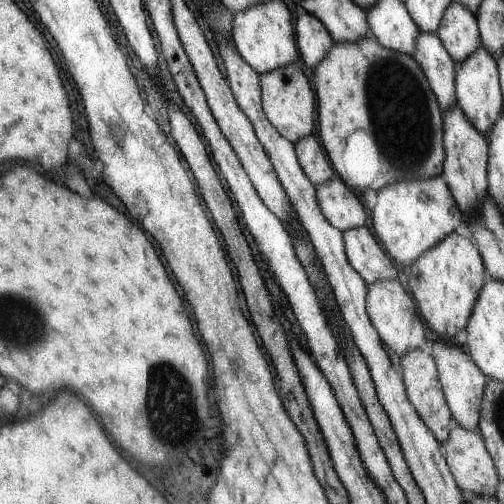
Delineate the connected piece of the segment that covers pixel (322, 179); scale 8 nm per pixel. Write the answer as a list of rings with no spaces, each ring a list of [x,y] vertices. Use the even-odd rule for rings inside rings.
[[[316,135],[303,136],[303,139],[295,142],[294,146],[304,174],[314,186],[327,183],[327,180],[334,177],[333,166],[330,166],[328,156],[316,140]]]

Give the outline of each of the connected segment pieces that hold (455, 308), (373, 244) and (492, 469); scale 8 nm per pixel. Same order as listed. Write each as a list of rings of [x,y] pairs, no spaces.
[[[456,232],[448,235],[410,265],[410,292],[416,297],[416,304],[419,304],[424,320],[428,321],[429,327],[441,339],[455,341],[456,332],[467,327],[484,286],[484,265],[479,248]]]
[[[362,225],[343,232],[345,251],[352,268],[367,282],[396,279],[397,266],[386,256],[374,234]]]
[[[456,424],[452,429],[450,439],[443,446],[443,453],[452,476],[462,492],[483,497],[494,497],[501,482],[495,461],[487,449],[486,441],[478,432],[465,429]]]

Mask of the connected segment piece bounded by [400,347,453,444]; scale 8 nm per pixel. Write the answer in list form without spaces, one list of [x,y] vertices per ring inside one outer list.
[[[420,347],[406,351],[400,357],[403,381],[408,398],[418,411],[424,424],[434,433],[438,442],[442,444],[446,438],[449,438],[448,432],[450,432],[450,422],[452,422],[453,414],[451,410],[448,410],[449,404],[446,404],[446,400],[444,400],[444,394],[442,394],[443,383],[438,380],[439,370],[436,370],[437,362],[434,362],[434,359],[430,354],[426,354],[426,349]]]

